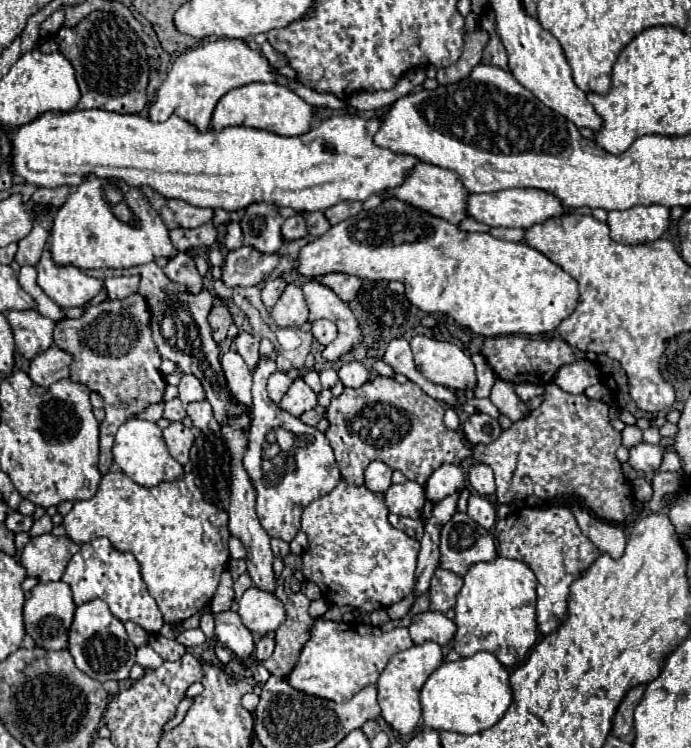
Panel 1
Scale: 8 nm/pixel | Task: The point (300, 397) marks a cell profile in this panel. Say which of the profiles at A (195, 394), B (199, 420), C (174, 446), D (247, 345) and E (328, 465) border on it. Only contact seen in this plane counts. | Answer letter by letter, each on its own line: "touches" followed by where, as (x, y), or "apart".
A: apart
B: apart
C: apart
D: apart
E: touches (287, 411)

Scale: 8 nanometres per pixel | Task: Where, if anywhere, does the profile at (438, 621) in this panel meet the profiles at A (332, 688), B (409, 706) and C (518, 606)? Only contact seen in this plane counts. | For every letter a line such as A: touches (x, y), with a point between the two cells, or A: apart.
A: touches (410, 636)
B: touches (431, 641)
C: touches (455, 631)

